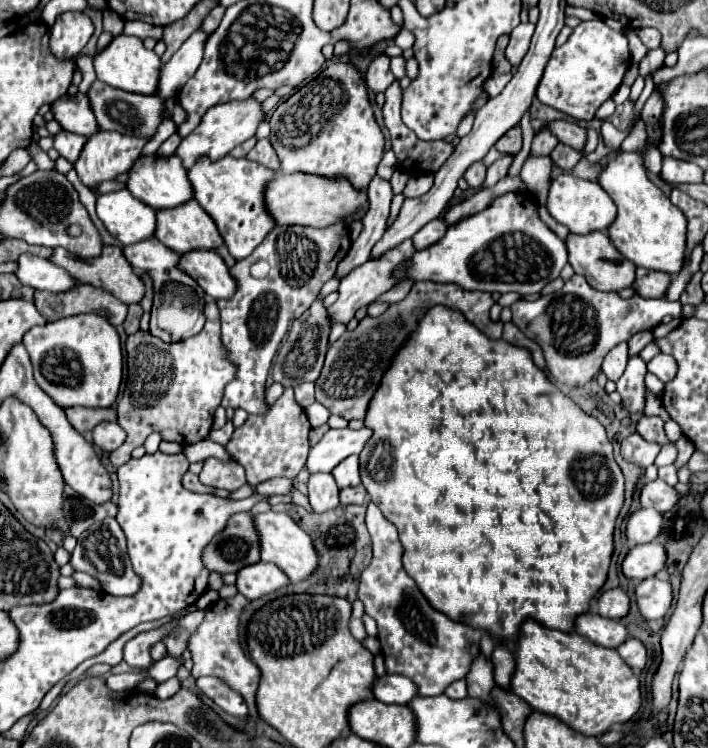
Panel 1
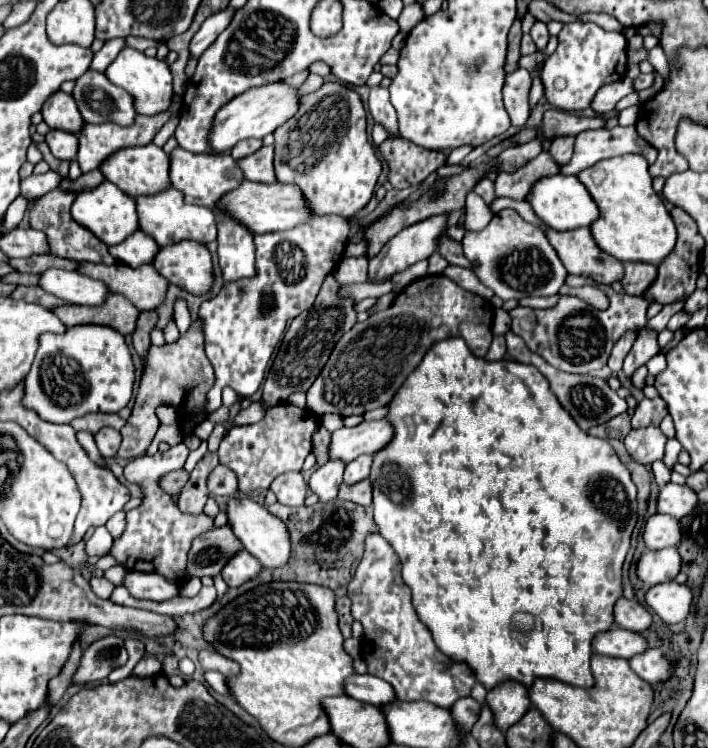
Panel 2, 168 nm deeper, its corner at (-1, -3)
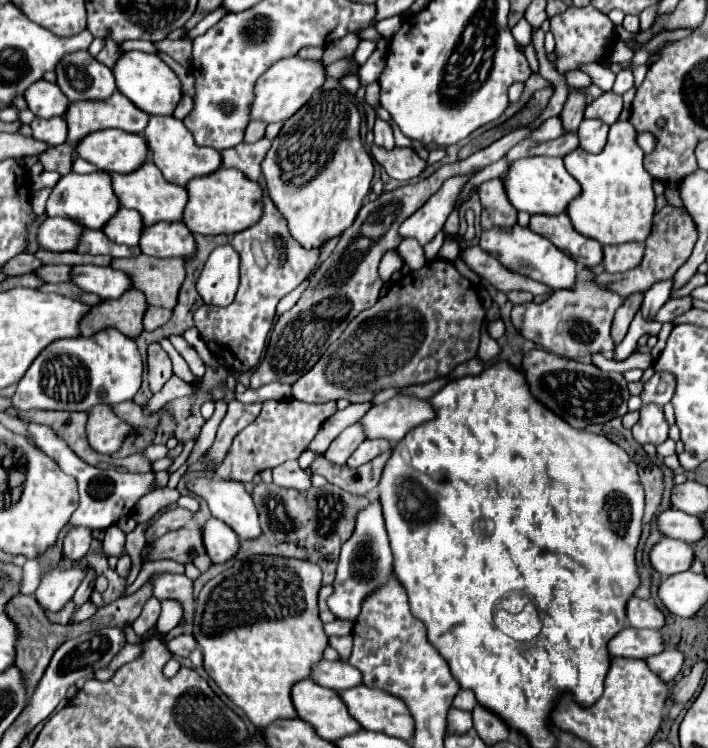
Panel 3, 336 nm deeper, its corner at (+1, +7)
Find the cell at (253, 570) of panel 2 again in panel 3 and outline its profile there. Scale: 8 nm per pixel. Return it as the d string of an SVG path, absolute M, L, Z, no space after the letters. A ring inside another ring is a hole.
M208 519L206 525L202 527L202 541L206 555L212 559L212 563L224 563L228 561L236 551L238 551L238 537L224 525L222 521Z

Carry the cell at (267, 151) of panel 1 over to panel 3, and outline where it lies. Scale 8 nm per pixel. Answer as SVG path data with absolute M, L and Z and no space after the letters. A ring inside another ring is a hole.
M262 137L256 143L240 143L232 149L224 149L224 151L220 151L222 167L234 167L234 169L242 171L248 179L258 181L262 175L260 163L266 157L268 149L270 149L270 141L266 137Z

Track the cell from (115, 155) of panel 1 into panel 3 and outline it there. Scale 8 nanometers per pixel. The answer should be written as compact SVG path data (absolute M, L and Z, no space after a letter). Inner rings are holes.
M120 91L108 99L84 99L70 103L64 115L68 123L68 141L78 143L86 133L116 127L128 133L142 133L148 125L148 115L140 113Z

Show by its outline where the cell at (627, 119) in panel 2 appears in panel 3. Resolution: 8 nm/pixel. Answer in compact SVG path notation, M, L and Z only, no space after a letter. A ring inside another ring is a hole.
M614 123L610 127L606 147L592 155L574 149L564 157L568 173L580 183L582 191L568 203L568 217L578 233L596 239L602 245L620 245L624 241L646 241L654 217L652 177L642 167L644 153L636 143L636 131L630 123Z

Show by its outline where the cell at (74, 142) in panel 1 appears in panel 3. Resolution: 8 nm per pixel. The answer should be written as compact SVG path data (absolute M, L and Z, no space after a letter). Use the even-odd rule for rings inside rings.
M36 117L30 123L30 127L32 127L32 137L34 139L44 141L44 143L48 143L52 147L62 145L66 141L66 135L68 135L68 129L66 129L62 117L50 117L50 119Z

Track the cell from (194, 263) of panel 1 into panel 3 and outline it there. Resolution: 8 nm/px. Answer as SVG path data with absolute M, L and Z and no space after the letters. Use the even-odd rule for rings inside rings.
M160 221L144 227L140 235L140 249L150 257L190 259L196 253L196 243L190 229L182 221Z

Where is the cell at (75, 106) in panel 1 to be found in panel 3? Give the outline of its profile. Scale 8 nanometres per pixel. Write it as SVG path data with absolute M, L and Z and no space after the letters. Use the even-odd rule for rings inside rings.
M38 79L36 83L32 83L26 91L24 91L24 101L28 105L28 109L42 119L50 119L50 117L60 117L66 113L70 101L64 97L64 93L60 91L58 85L46 81L46 79Z

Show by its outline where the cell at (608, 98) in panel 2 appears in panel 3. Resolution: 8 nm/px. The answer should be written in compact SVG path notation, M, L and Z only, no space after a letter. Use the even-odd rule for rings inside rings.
M568 71L566 81L568 81L570 87L576 87L576 89L586 89L588 85L592 85L592 79L586 73L580 73L580 71Z

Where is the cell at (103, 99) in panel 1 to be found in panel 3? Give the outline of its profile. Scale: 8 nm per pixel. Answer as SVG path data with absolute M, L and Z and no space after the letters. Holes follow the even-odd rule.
M88 51L64 55L54 71L56 85L72 103L82 99L108 99L116 91L112 71Z

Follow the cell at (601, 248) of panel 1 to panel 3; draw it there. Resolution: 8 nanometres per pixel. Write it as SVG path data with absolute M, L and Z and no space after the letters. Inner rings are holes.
M566 213L532 215L528 227L534 233L550 239L560 251L570 255L578 263L578 267L592 267L600 265L602 261L602 245L594 239L576 233Z

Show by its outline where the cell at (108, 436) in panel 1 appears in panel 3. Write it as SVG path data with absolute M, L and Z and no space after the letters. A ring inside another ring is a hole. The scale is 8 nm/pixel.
M96 405L90 411L88 423L86 423L86 437L90 447L96 453L104 453L104 455L116 453L132 431L134 427L122 421L112 411L110 405Z

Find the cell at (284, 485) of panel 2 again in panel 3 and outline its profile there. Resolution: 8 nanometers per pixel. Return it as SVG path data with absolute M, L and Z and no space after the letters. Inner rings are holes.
M286 461L284 465L274 469L274 483L288 489L310 489L312 481L310 475L298 465L298 461Z

